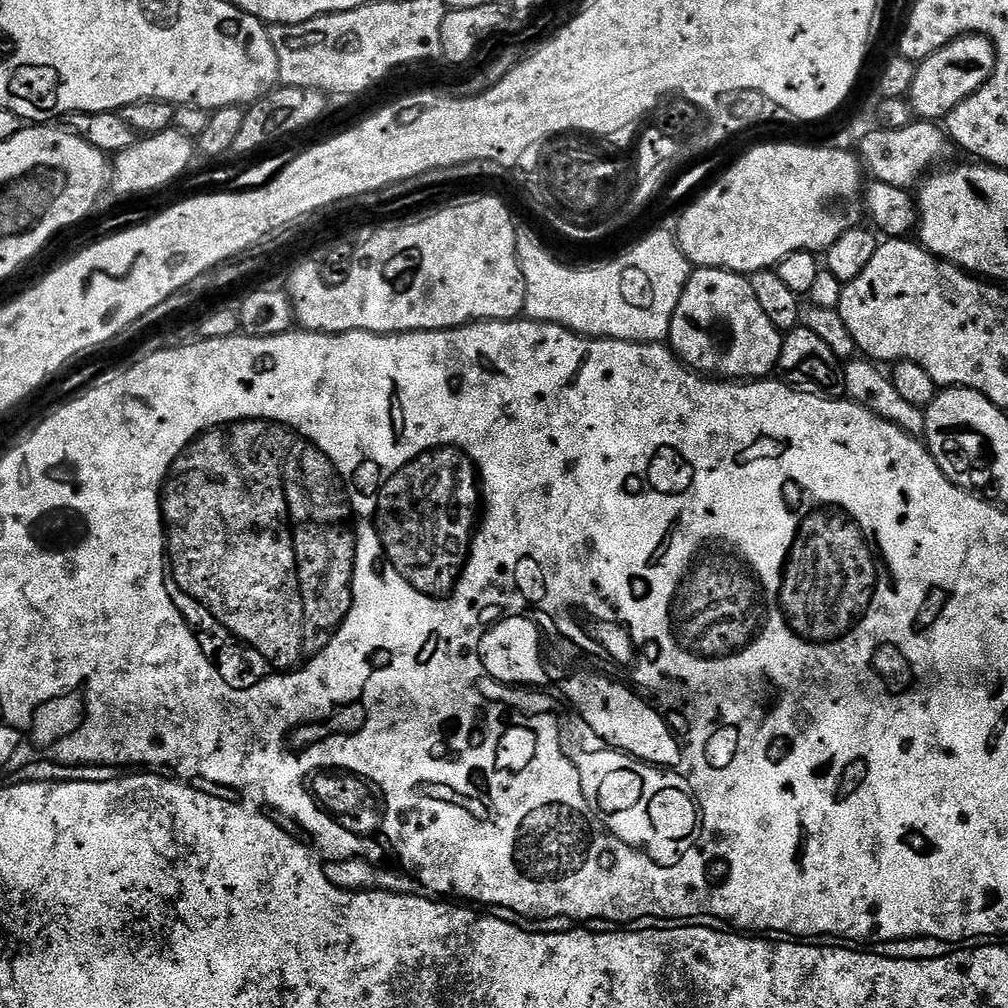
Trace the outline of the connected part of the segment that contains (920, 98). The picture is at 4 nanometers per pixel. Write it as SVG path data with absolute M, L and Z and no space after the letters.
M975 34L960 37L932 56L919 61L912 89L906 97L912 106L913 117L933 122L947 119L949 113L960 107L961 102L989 80L995 65L995 45L988 37Z

